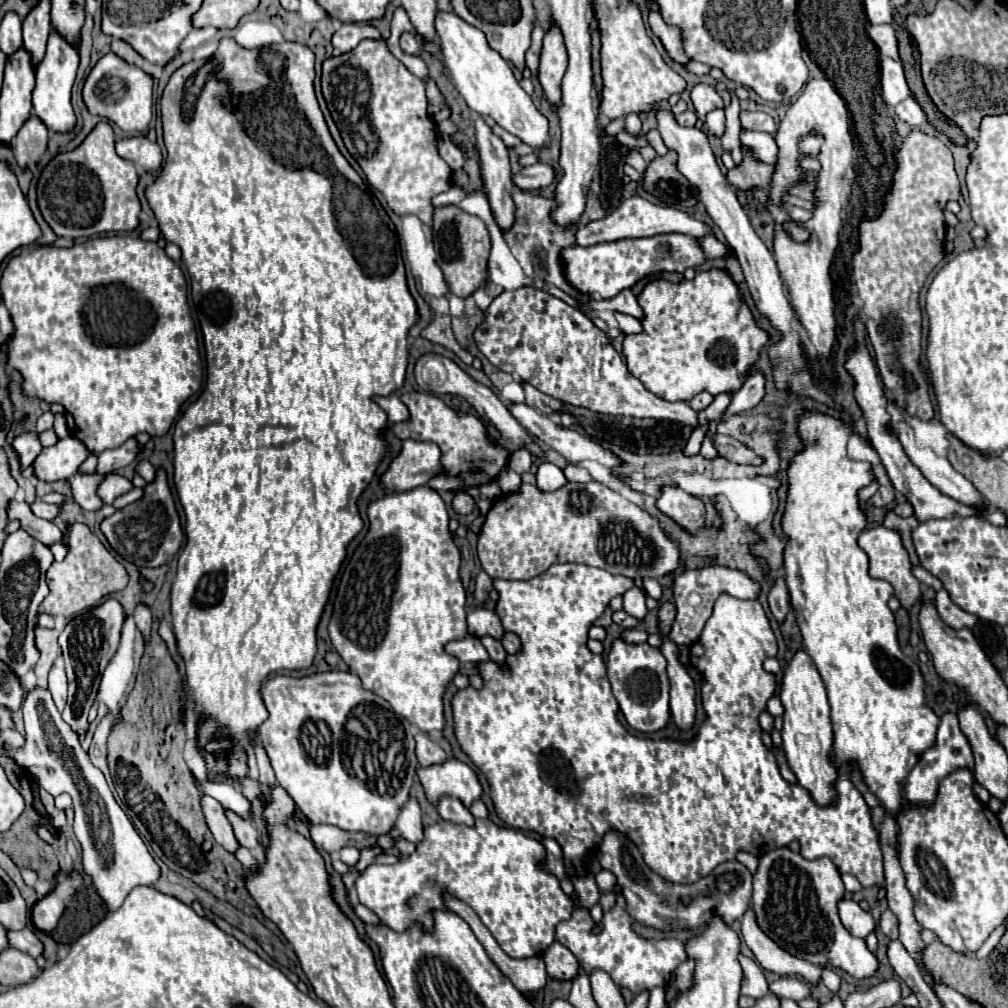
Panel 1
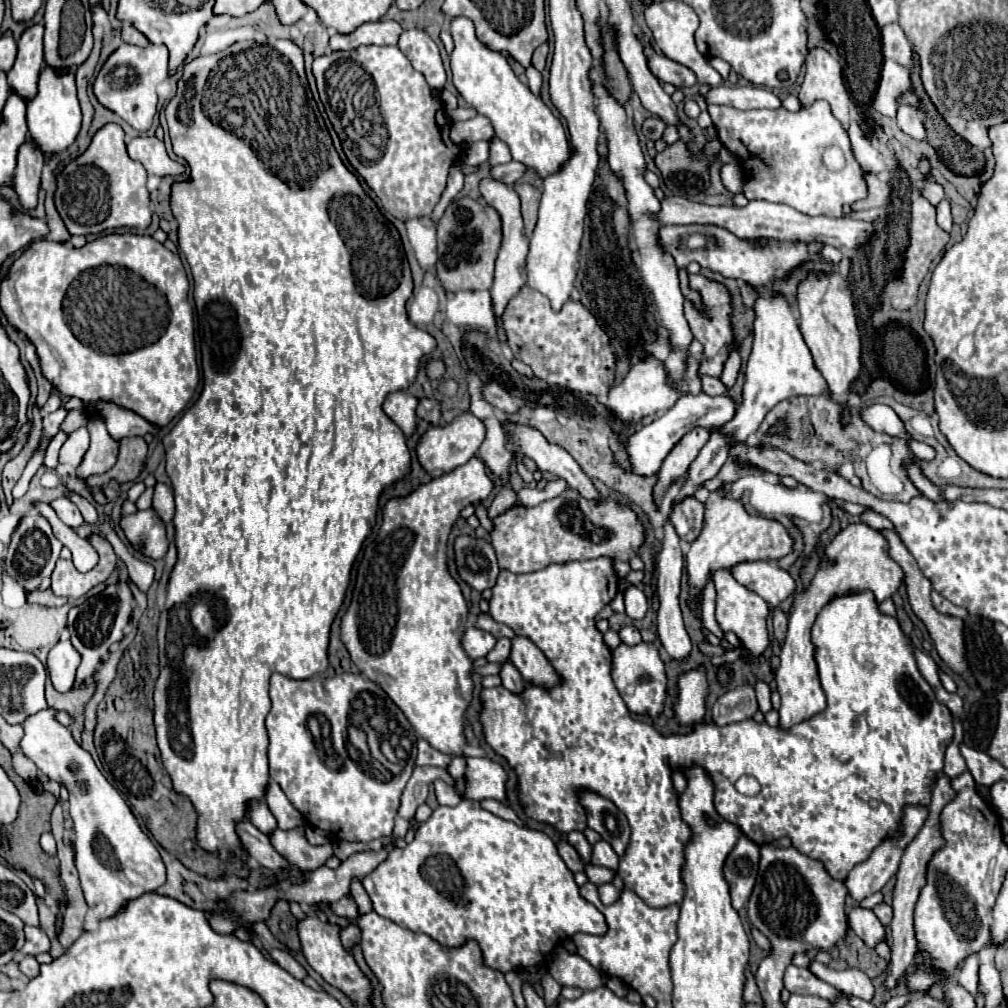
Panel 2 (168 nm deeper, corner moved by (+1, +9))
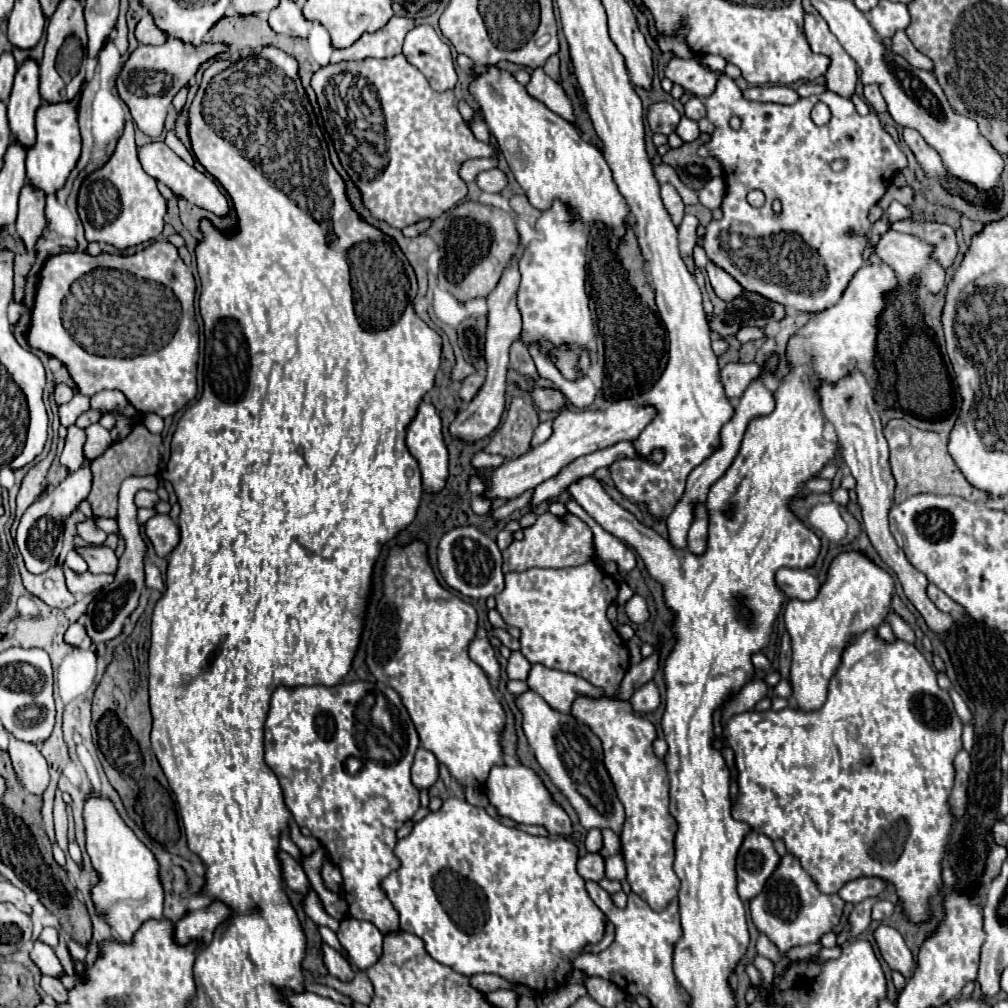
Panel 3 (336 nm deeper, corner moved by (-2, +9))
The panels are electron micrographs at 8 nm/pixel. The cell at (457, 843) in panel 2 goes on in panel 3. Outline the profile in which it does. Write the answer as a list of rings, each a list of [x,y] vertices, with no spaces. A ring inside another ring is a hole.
[[[450,797],[444,801],[444,805],[436,813],[428,813],[422,821],[418,821],[412,829],[412,833],[396,843],[394,849],[396,857],[402,861],[400,869],[392,871],[384,881],[382,889],[386,891],[388,899],[394,903],[394,907],[400,913],[400,925],[406,933],[412,933],[420,937],[426,945],[426,951],[430,953],[432,959],[436,959],[442,965],[452,967],[460,975],[476,975],[476,973],[492,973],[498,975],[512,985],[526,985],[538,993],[552,991],[556,987],[562,987],[564,981],[568,979],[570,971],[574,969],[574,959],[584,951],[586,945],[596,945],[602,935],[604,935],[604,925],[606,917],[592,905],[592,899],[588,897],[588,891],[584,887],[584,879],[576,871],[576,861],[578,861],[578,847],[572,839],[566,837],[536,837],[520,829],[510,829],[498,823],[494,817],[490,817],[484,809],[476,809],[468,801],[460,801],[456,797]]]

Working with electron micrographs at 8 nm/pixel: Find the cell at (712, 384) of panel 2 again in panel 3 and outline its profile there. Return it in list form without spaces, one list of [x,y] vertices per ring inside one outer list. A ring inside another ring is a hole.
[[[728,363],[722,367],[722,383],[726,395],[736,401],[742,397],[746,387],[760,377],[760,367],[756,363]]]

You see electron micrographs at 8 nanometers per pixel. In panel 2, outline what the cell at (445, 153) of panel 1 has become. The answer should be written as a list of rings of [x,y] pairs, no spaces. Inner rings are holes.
[[[455,161],[453,165],[451,165],[451,169],[449,169],[449,179],[447,179],[447,189],[443,191],[443,195],[441,195],[441,201],[437,203],[437,207],[435,207],[435,211],[433,211],[433,215],[435,215],[435,221],[443,215],[443,211],[445,211],[445,207],[449,205],[449,201],[463,189],[463,173],[461,173],[461,161]]]

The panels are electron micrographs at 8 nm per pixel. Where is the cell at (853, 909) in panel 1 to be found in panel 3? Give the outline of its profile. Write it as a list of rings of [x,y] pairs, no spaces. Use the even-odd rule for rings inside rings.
[[[880,925],[876,929],[876,943],[880,947],[882,957],[886,959],[886,963],[890,965],[890,969],[900,971],[906,979],[910,979],[916,971],[916,963],[912,957],[912,951],[906,947],[902,935],[886,925]]]

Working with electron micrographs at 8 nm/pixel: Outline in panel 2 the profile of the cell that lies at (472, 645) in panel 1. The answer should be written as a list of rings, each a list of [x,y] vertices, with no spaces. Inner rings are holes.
[[[469,627],[461,639],[461,645],[471,659],[485,657],[495,647],[495,643],[497,643],[497,639],[491,633],[485,633],[475,627]]]

